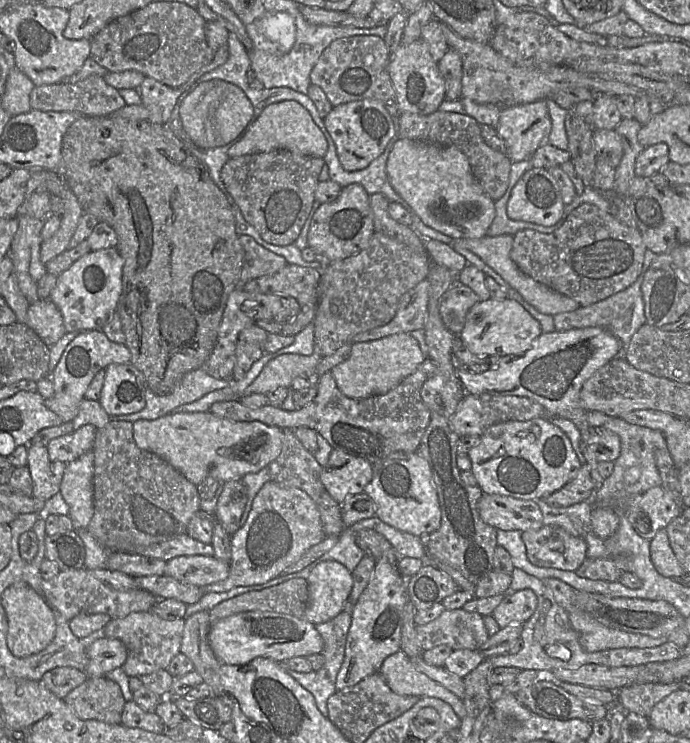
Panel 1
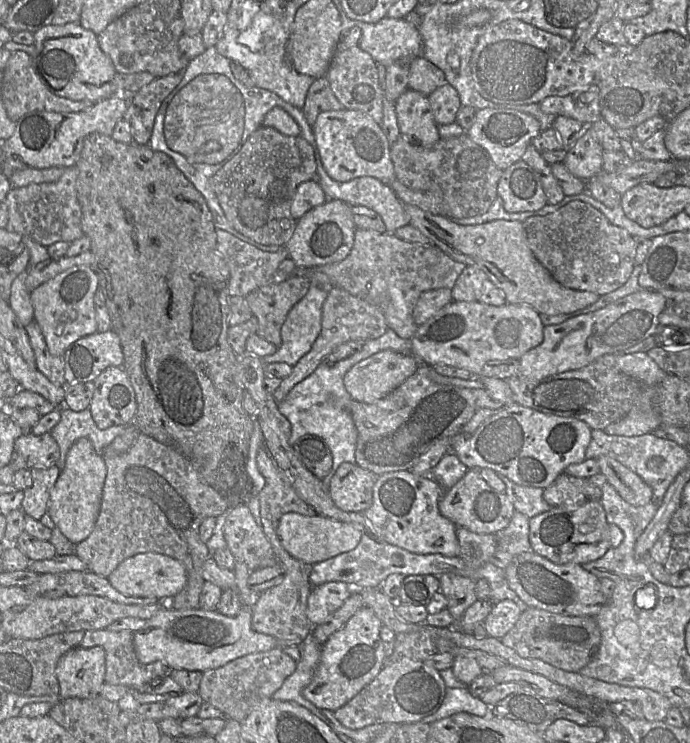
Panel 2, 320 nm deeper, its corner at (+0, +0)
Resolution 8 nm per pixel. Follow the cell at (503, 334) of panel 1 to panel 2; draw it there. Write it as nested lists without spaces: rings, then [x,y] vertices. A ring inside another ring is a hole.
[[[452,301],[418,326],[411,338],[411,353],[427,365],[441,363],[467,369],[490,397],[504,407],[514,403],[511,388],[506,379],[482,376],[482,367],[488,361],[520,359],[527,351],[538,346],[543,340],[544,328],[539,315],[526,304],[495,306],[479,301]]]

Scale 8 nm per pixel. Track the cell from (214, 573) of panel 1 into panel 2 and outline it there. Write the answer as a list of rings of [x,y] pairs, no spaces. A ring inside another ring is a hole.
[[[154,552],[140,553],[122,561],[108,576],[109,583],[126,596],[150,597],[168,601],[179,593],[187,582],[184,564],[172,557]]]

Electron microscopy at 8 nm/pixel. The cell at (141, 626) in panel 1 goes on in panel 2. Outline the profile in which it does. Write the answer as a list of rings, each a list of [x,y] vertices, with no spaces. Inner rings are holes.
[[[108,629],[88,630],[84,633],[80,642],[80,647],[91,648],[100,646],[105,651],[105,683],[113,685],[124,685],[130,690],[142,689],[144,686],[150,686],[152,682],[160,680],[169,673],[169,668],[160,661],[148,664],[141,663],[135,653],[133,644],[133,633],[130,630],[110,631]]]

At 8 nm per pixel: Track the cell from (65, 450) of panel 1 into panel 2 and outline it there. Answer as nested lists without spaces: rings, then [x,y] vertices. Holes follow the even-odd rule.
[[[25,432],[15,440],[14,452],[20,454],[26,460],[27,468],[30,469],[51,467],[56,464],[60,456],[59,447],[50,432],[37,436]]]

